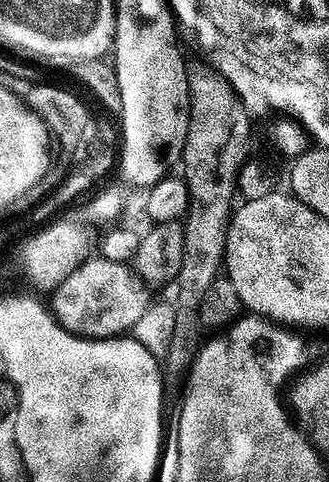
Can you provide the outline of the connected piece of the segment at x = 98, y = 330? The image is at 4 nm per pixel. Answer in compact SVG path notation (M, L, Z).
M91 256L78 265L76 272L72 272L72 276L65 278L53 290L52 312L66 330L71 330L81 338L116 338L133 331L136 320L140 320L140 316L144 316L144 312L150 310L152 299L146 289L148 289L147 283L136 276L135 271L127 263L108 260L101 256Z

